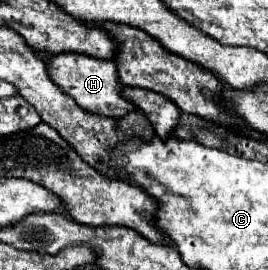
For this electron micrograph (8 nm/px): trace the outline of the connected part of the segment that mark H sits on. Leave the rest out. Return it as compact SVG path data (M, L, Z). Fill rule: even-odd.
M59 53L53 57L47 71L53 83L59 85L67 95L71 95L85 111L107 117L123 117L135 109L135 105L123 97L123 85L117 77L115 61L103 61L79 53Z

